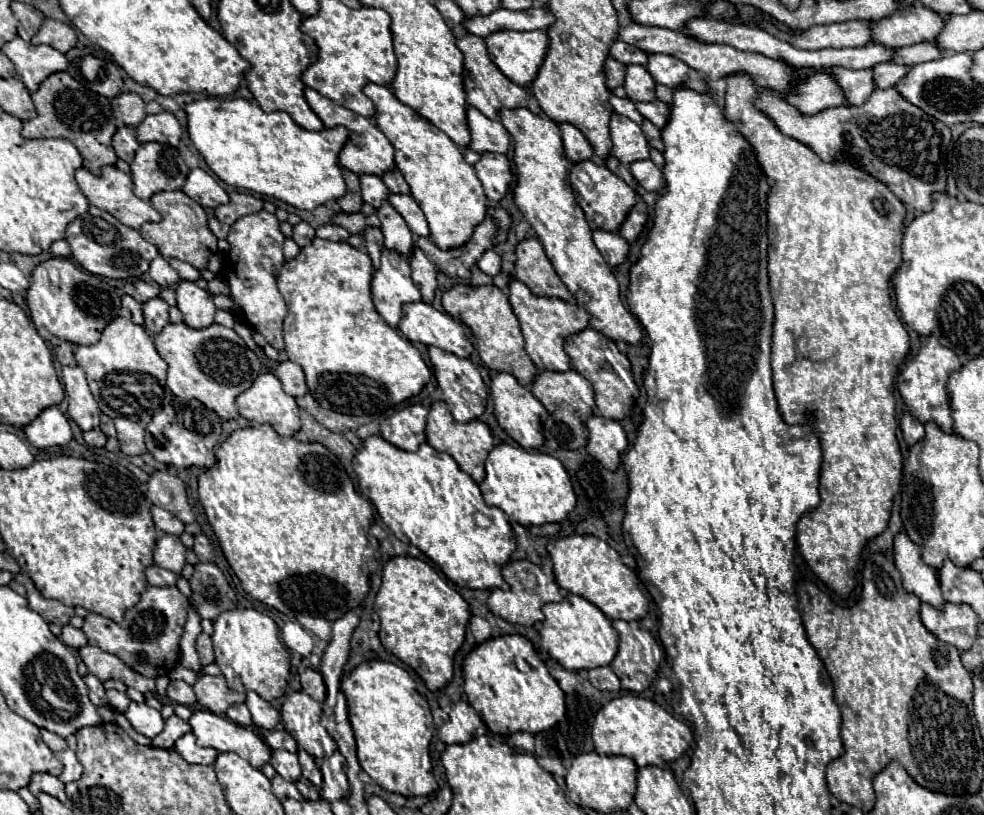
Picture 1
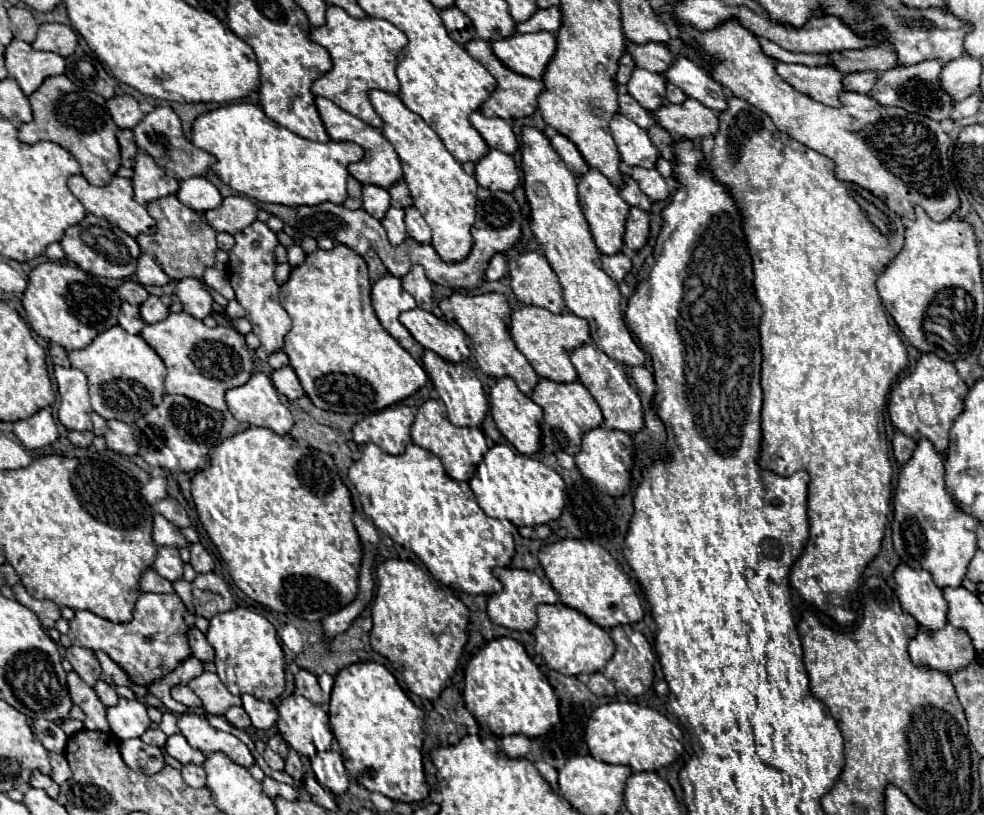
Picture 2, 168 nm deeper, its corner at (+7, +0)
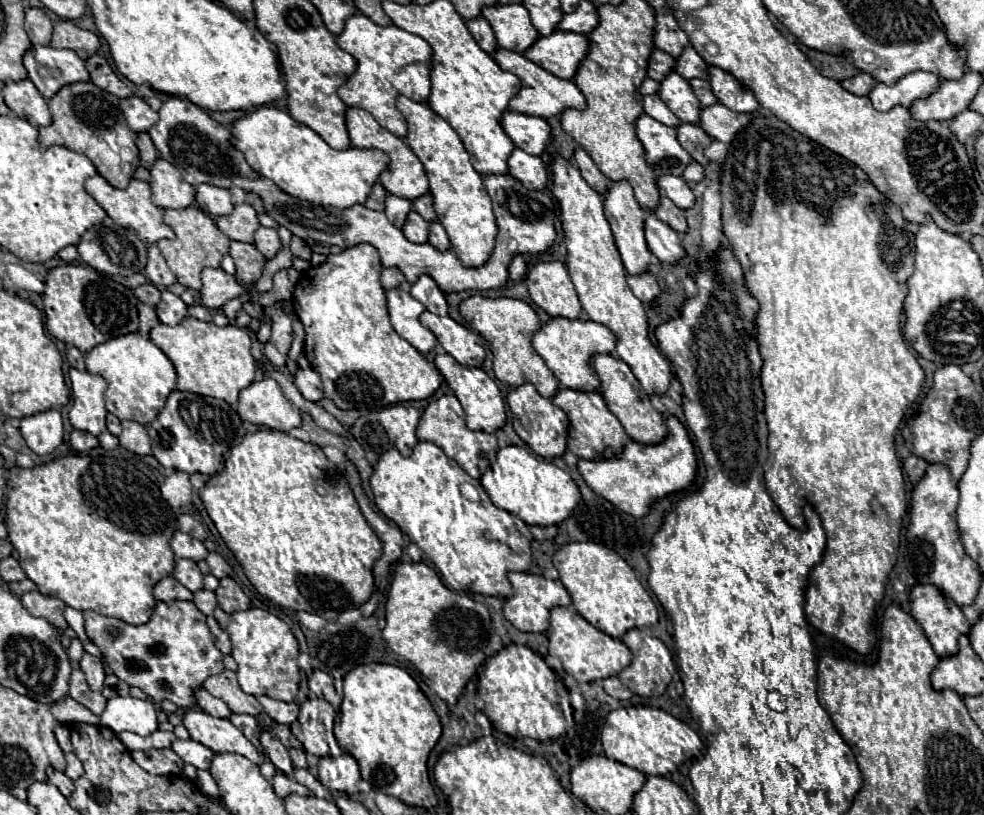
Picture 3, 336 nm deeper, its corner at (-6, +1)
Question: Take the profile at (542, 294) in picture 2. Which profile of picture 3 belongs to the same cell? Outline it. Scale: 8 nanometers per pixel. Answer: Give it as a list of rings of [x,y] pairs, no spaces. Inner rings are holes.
[[[540,262],[526,276],[530,298],[552,318],[580,318],[582,308],[562,262]]]

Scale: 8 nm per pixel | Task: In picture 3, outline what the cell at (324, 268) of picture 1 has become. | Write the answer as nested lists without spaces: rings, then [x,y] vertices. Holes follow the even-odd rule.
[[[358,244],[342,250],[340,254],[330,254],[328,260],[316,268],[310,268],[306,276],[300,276],[294,290],[294,312],[302,320],[306,330],[304,356],[310,366],[322,376],[324,396],[330,398],[338,408],[366,408],[382,410],[396,402],[406,400],[426,400],[442,384],[440,372],[430,364],[414,346],[396,334],[390,324],[386,310],[386,292],[380,284],[380,256],[372,244]]]

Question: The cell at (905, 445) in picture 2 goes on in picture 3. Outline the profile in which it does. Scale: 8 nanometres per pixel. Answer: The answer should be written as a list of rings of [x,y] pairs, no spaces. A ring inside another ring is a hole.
[[[910,456],[910,458],[904,460],[904,470],[906,470],[906,474],[908,474],[908,478],[910,478],[910,482],[912,482],[914,486],[920,482],[920,478],[922,478],[924,472],[926,472],[926,468],[928,468],[928,464],[926,464],[922,458]]]

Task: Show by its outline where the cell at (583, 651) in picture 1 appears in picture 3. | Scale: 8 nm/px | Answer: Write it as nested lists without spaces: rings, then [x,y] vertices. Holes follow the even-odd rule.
[[[572,606],[550,610],[550,628],[546,634],[550,640],[550,656],[558,656],[562,660],[564,670],[578,682],[594,682],[600,678],[616,676],[632,662],[632,652],[622,640],[612,638],[594,628]]]

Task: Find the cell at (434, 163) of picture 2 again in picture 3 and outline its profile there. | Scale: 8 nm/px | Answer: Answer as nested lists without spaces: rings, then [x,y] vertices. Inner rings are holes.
[[[400,96],[398,108],[408,122],[406,142],[426,168],[430,180],[430,194],[434,198],[434,208],[440,214],[438,222],[448,232],[454,254],[464,266],[470,268],[484,266],[492,256],[498,226],[492,212],[492,200],[482,184],[480,174],[472,168],[470,156],[462,140],[452,130],[452,126],[446,120],[442,120],[430,106]]]

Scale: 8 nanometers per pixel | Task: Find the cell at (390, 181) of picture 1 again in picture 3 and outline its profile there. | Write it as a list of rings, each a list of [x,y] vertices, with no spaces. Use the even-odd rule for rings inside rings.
[[[430,194],[416,198],[416,200],[414,200],[414,210],[416,210],[426,222],[434,222],[434,220],[436,220],[434,202],[432,202],[432,196],[430,196]]]

